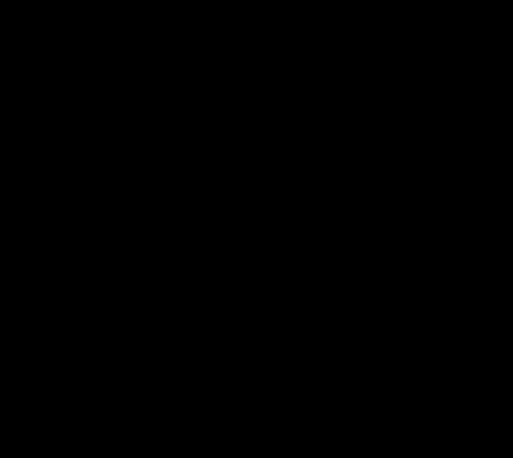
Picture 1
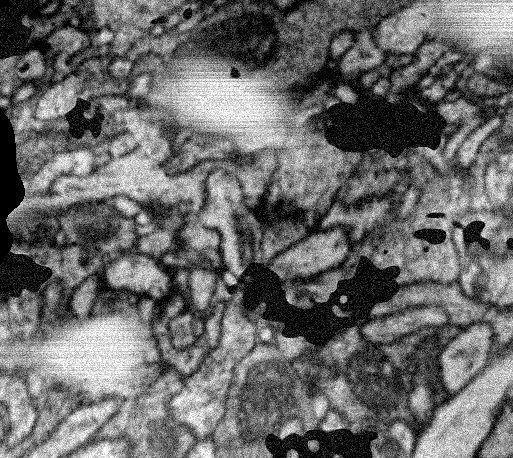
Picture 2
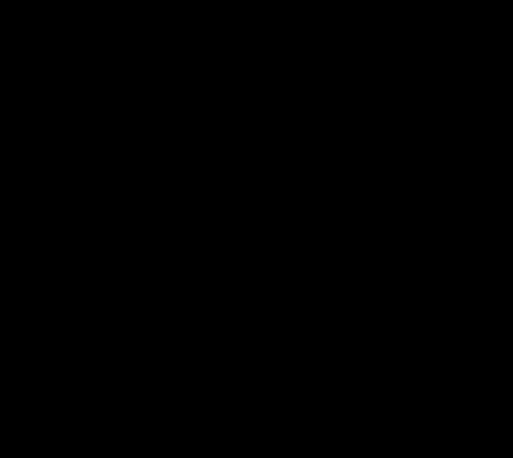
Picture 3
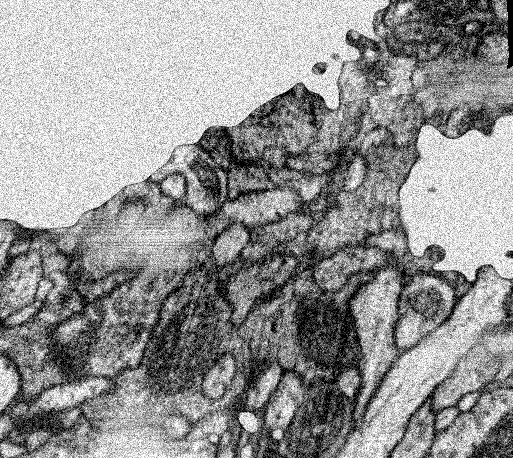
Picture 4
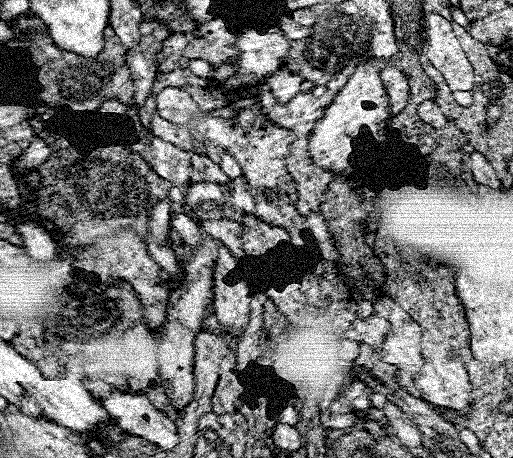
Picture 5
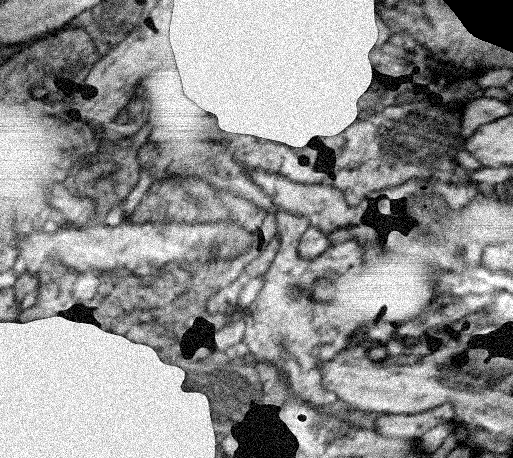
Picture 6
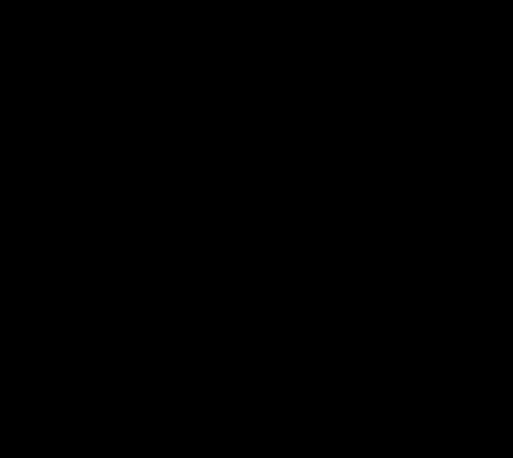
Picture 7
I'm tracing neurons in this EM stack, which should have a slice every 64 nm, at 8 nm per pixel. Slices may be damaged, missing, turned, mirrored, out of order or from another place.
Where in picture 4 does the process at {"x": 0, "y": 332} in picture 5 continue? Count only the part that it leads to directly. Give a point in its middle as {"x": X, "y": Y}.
{"x": 349, "y": 380}

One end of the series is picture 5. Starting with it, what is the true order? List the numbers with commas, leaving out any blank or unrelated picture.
5, 2, 4, 6

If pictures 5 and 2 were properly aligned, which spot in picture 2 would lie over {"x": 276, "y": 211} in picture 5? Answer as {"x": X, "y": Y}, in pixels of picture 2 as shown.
{"x": 241, "y": 185}

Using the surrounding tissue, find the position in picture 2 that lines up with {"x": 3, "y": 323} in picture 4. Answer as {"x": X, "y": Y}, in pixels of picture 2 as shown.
{"x": 95, "y": 411}

